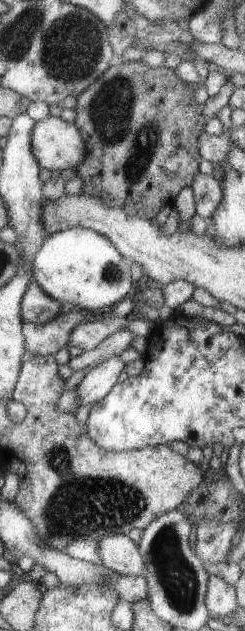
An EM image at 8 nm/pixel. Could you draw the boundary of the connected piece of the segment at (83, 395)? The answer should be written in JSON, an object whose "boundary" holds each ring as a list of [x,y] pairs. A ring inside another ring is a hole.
{"boundary":[[[117,356],[99,364],[87,373],[76,386],[78,406],[89,406],[99,402],[115,386],[117,378],[124,370],[125,362]]]}

